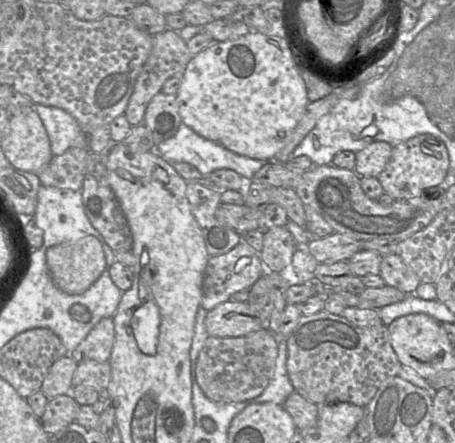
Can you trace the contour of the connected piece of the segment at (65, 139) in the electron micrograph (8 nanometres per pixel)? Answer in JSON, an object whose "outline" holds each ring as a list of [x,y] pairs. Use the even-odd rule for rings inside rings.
{"outline":[[[35,104],[35,110],[47,130],[53,155],[61,155],[73,147],[100,153],[114,142],[111,140],[109,125],[85,128],[64,109]]]}

